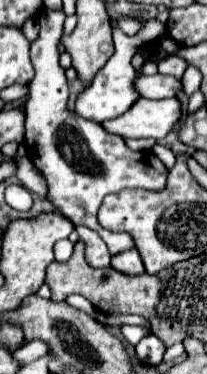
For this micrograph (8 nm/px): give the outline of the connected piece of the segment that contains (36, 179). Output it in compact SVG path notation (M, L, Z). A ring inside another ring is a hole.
M24 157L24 159L18 161L18 173L16 173L16 177L20 179L20 183L28 191L32 191L32 193L36 193L40 197L46 197L48 185L46 185L44 177L38 173L38 169L32 165L32 161L28 157Z

